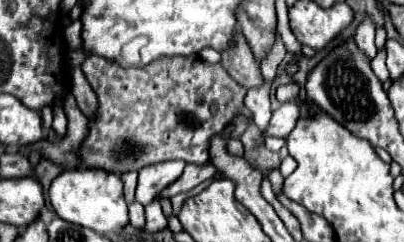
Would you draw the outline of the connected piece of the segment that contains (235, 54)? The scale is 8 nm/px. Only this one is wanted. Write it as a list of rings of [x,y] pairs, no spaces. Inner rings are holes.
[[[241,33],[235,35],[235,47],[231,51],[223,51],[221,65],[245,89],[261,87],[265,83],[259,63],[255,63],[251,49],[247,47],[247,41]]]

